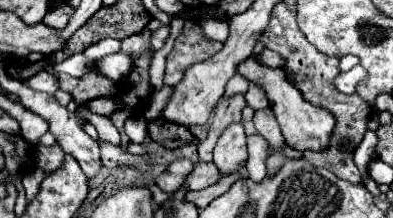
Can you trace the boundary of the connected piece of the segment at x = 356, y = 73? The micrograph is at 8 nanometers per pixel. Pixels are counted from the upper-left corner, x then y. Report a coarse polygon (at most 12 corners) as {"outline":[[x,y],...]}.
{"outline":[[361,66],[333,78],[339,92],[355,94],[365,72]]}

